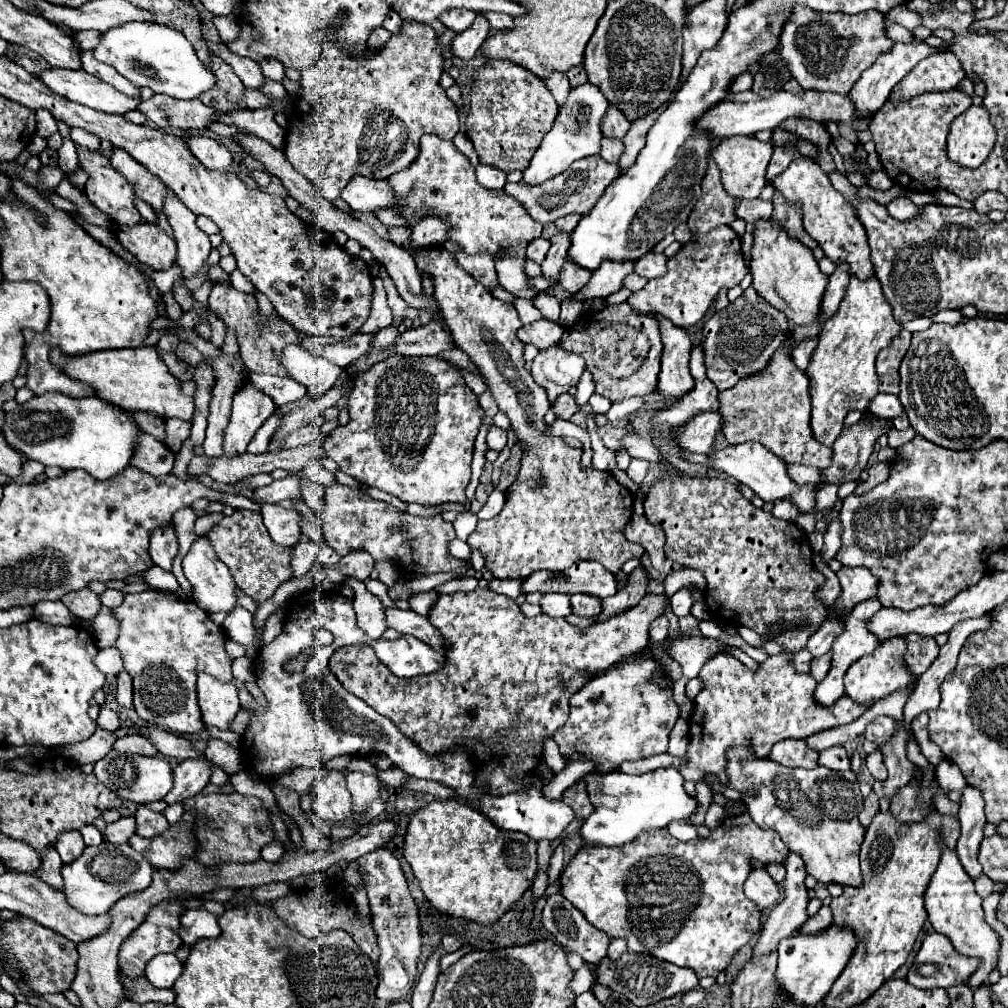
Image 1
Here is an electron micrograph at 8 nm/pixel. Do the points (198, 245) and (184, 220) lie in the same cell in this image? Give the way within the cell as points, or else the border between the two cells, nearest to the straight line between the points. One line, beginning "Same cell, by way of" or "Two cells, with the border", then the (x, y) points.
Same cell, by way of (190, 233)

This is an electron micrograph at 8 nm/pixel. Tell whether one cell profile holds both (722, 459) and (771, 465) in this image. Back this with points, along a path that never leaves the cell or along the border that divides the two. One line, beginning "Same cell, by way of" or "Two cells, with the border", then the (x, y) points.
Same cell, by way of (747, 465)

